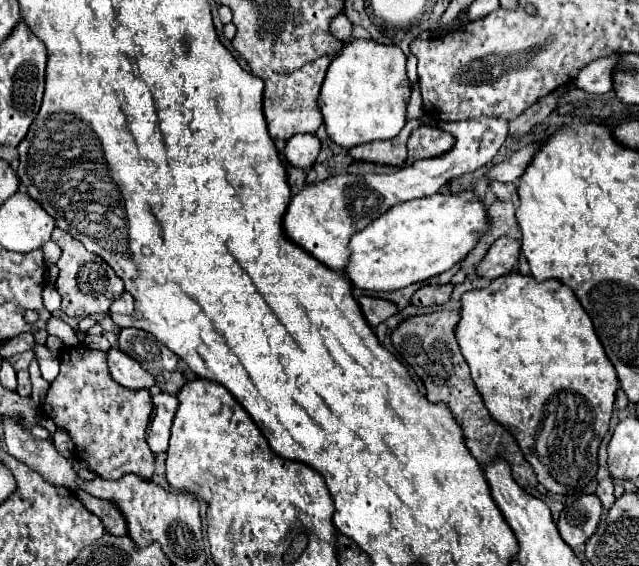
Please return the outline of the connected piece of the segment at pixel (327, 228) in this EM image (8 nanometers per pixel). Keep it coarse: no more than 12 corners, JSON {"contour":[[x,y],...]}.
{"contour":[[504,118],[440,122],[440,158],[304,186],[286,236],[344,272],[352,234],[392,206],[482,168]]}

